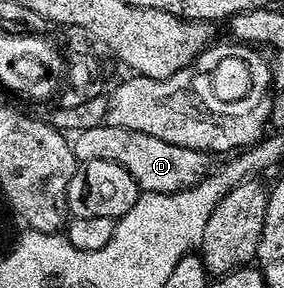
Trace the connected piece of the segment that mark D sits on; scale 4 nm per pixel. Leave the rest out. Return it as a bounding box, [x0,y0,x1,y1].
[71,124,213,194]

